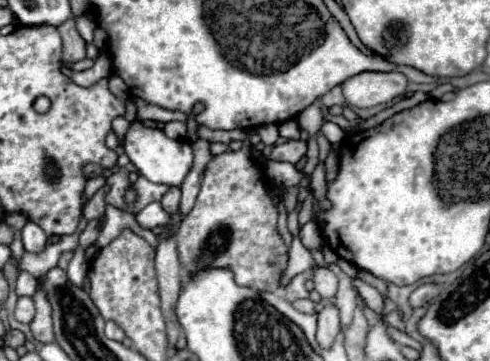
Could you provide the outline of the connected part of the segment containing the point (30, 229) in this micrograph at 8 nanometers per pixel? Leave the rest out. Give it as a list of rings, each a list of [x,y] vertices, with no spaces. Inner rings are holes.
[[[28,221],[22,229],[22,243],[24,243],[24,249],[30,251],[30,253],[40,253],[46,249],[48,245],[48,237],[46,233],[32,221]]]

